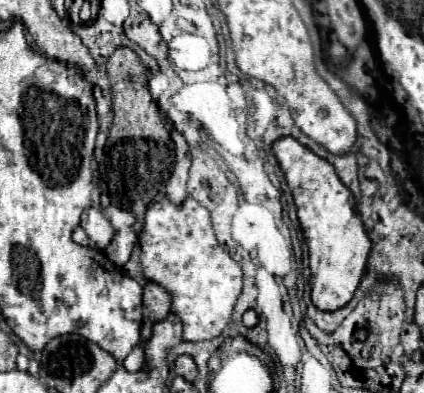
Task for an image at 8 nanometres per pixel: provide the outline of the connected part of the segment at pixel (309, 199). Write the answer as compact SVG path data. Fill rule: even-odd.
M284 137L272 147L280 169L288 181L294 203L298 207L298 221L310 251L310 287L312 303L322 311L336 311L348 305L360 279L366 273L372 241L364 229L364 223L356 211L356 201L350 189L338 179L334 167L300 145L292 137Z

